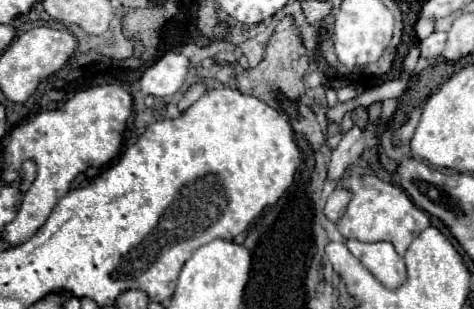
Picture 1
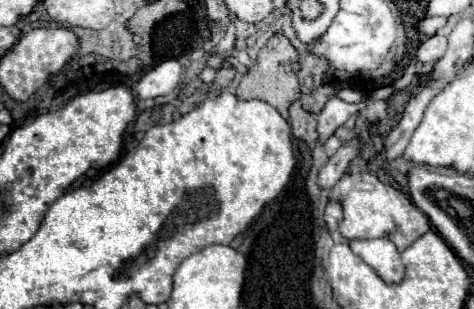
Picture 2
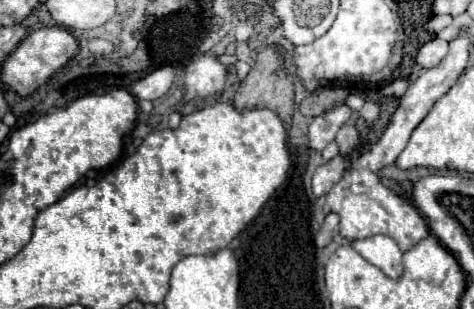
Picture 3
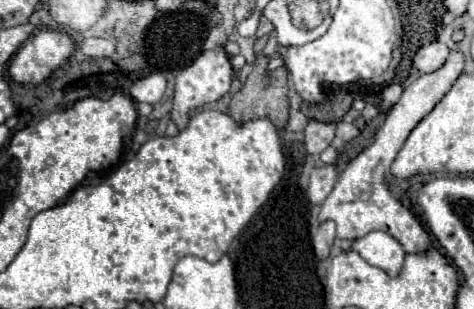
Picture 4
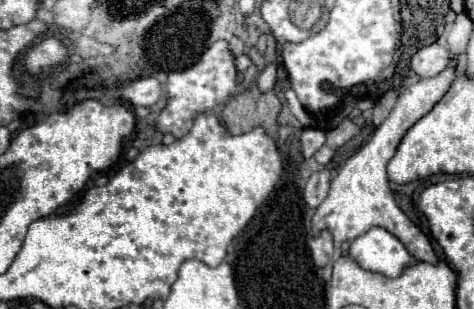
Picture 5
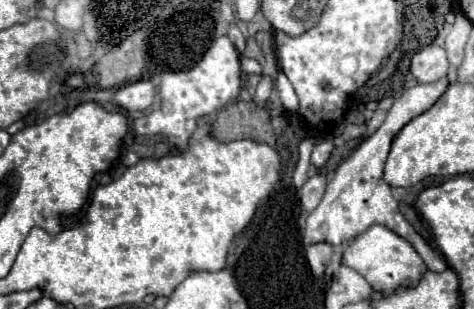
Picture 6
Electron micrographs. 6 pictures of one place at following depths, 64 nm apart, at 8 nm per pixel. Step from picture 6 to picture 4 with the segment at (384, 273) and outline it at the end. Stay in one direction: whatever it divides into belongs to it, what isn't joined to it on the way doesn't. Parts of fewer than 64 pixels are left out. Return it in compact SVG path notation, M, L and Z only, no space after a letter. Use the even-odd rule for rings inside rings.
M374 230L354 240L352 250L358 252L370 266L382 268L388 276L398 276L406 258L402 244L388 232Z

